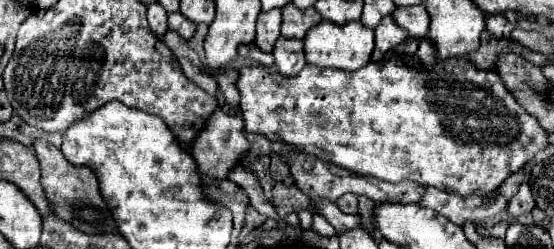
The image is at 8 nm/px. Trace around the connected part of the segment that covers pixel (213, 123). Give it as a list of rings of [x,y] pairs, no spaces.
[[[220,107],[210,115],[206,127],[194,139],[192,149],[190,149],[190,155],[196,161],[196,167],[198,167],[200,175],[208,175],[208,177],[214,177],[214,179],[226,179],[226,173],[238,161],[242,161],[242,155],[250,149],[244,133],[242,133],[242,123],[244,121],[238,113],[230,115],[230,113],[224,113]]]

